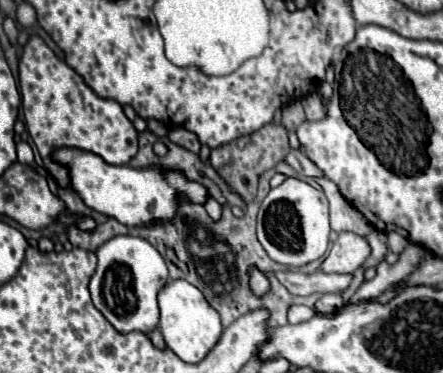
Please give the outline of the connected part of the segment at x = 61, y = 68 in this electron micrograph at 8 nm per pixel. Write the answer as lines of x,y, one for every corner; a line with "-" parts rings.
39,36
29,38
21,52
19,86
27,130
43,158
43,166
61,188
69,186
69,170
51,158
59,148
79,148
93,152
107,164
115,166
129,164
129,160
137,154
137,130
123,114
121,104
99,98
83,82
83,78
75,74
73,68
53,54
53,50

